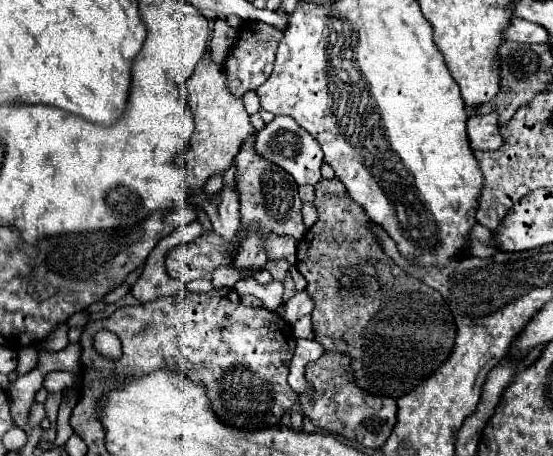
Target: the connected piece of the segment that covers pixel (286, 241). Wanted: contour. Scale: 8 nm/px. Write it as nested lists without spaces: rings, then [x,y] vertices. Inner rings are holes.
[[[270,235],[268,241],[266,241],[268,259],[282,259],[286,255],[294,255],[296,253],[296,245],[298,245],[298,241],[294,237]]]

